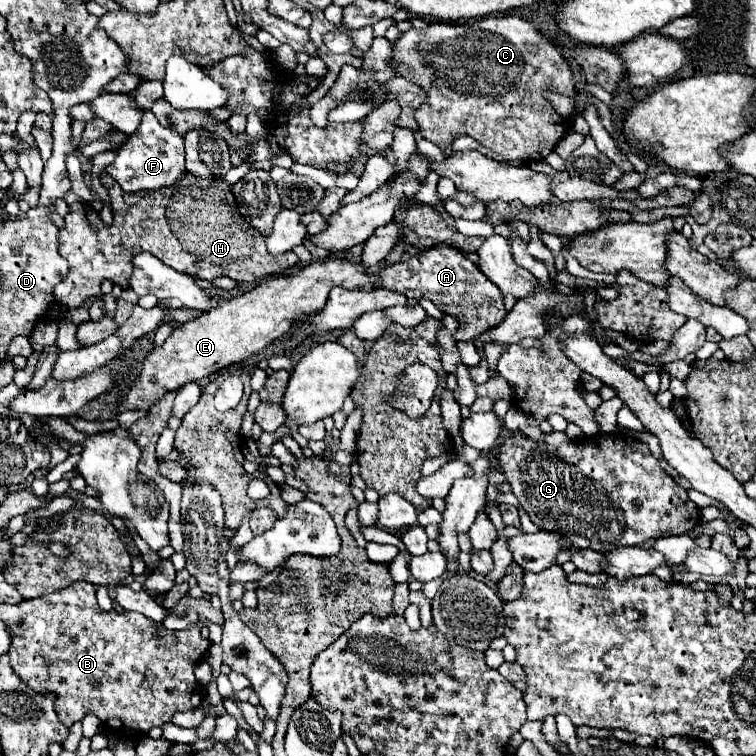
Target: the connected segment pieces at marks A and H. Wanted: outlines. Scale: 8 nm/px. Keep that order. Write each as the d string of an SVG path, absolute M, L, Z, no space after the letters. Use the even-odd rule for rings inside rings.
M436 245L428 251L420 251L412 257L402 259L396 265L384 267L380 271L382 287L404 293L408 299L430 299L440 311L460 319L460 329L454 334L456 341L474 341L494 325L500 325L506 317L504 297L500 289L458 249L450 245Z
M192 173L178 179L178 185L168 185L166 189L146 191L146 193L122 193L122 187L108 175L102 175L102 183L108 189L110 203L114 209L114 221L112 225L106 225L100 217L100 213L86 201L78 201L70 205L70 213L64 217L66 227L60 231L60 253L70 263L70 271L66 279L62 279L54 287L54 299L58 303L64 303L68 307L80 307L88 297L100 295L102 281L110 279L114 285L120 285L122 289L128 289L128 279L132 275L132 259L134 255L148 251L156 255L162 263L174 267L176 271L190 273L200 279L216 279L216 277L232 277L238 283L254 283L262 279L264 275L276 275L286 271L288 267L298 263L298 257L294 251L272 255L266 249L266 239L258 235L258 229L254 229L242 213L238 213L238 205L232 193L232 185L228 185L226 179L202 179Z

